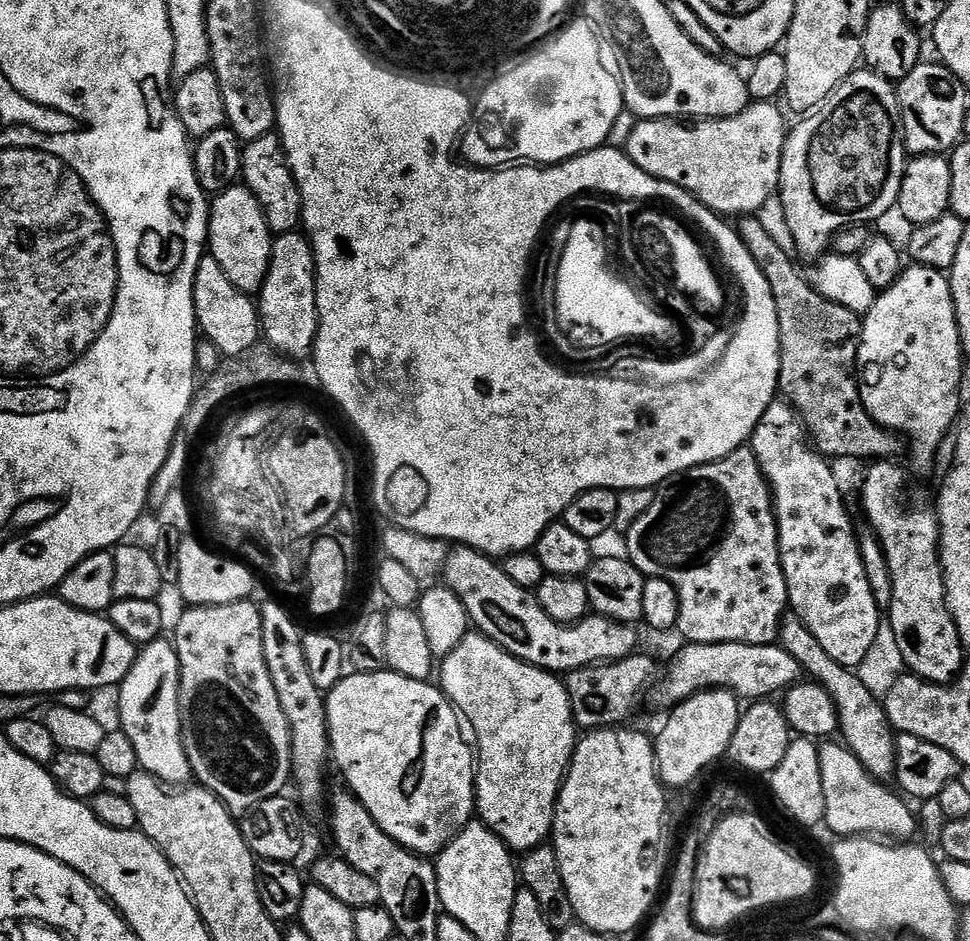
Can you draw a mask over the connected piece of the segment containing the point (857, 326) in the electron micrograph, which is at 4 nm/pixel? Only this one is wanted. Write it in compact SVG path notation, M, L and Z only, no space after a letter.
M750 215L743 217L739 221L738 231L742 242L750 250L750 254L754 258L754 262L758 262L758 266L762 270L762 274L766 274L766 282L770 282L770 290L774 294L774 306L778 310L778 334L780 335L780 386L779 391L782 393L783 399L787 400L793 408L796 409L797 416L800 417L809 437L810 443L821 456L825 458L833 458L832 456L837 456L840 460L868 460L867 462L884 462L889 458L896 458L896 455L900 451L905 451L906 444L903 439L895 432L889 432L888 429L884 428L881 424L876 424L874 418L867 410L864 409L863 402L860 401L860 390L858 387L856 371L856 355L860 349L860 334L862 331L862 320L859 315L850 310L846 310L846 306L838 306L838 302L830 302L823 294L817 292L815 288L812 287L811 283L807 279L804 280L800 277L800 272L798 269L792 265L792 260L788 257L788 252L775 240L774 237L768 233L768 228L763 224L762 221L756 220L755 215Z

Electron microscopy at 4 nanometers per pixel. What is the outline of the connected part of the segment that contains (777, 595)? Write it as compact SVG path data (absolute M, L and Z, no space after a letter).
M745 446L734 450L726 458L715 460L712 464L703 464L673 476L671 480L656 488L656 497L650 505L650 510L634 522L632 528L627 529L628 552L627 559L646 578L662 578L678 590L680 599L680 617L676 623L678 632L685 636L688 644L725 644L738 642L739 644L774 644L780 635L780 622L789 611L788 587L780 561L780 547L778 546L778 526L776 525L776 509L772 506L772 490L768 487L768 480L756 461L756 455L751 447Z

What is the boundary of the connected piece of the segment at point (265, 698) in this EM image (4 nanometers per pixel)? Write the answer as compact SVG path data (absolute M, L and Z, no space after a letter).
M251 599L239 600L234 604L226 606L216 606L210 608L198 608L195 606L187 609L188 613L176 624L176 636L174 643L176 653L180 659L180 721L182 722L182 734L184 743L188 746L200 744L205 740L212 744L205 752L189 751L188 760L192 763L192 770L195 779L203 787L210 789L224 805L236 814L247 814L253 808L257 808L262 802L270 798L281 795L285 791L284 787L289 787L292 780L292 735L290 726L286 722L286 714L282 714L282 702L278 702L278 690L274 690L274 682L270 678L270 670L266 666L266 654L262 650L262 618L260 608L252 605Z

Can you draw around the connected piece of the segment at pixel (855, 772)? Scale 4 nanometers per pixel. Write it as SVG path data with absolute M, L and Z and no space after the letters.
M832 742L821 743L819 750L824 795L823 823L828 824L833 837L867 836L887 838L892 842L915 841L912 839L916 836L916 816L903 804L905 801L881 781L874 779L847 746L840 742L828 743Z

